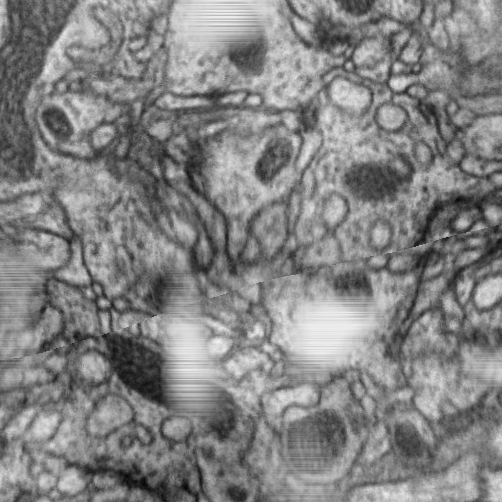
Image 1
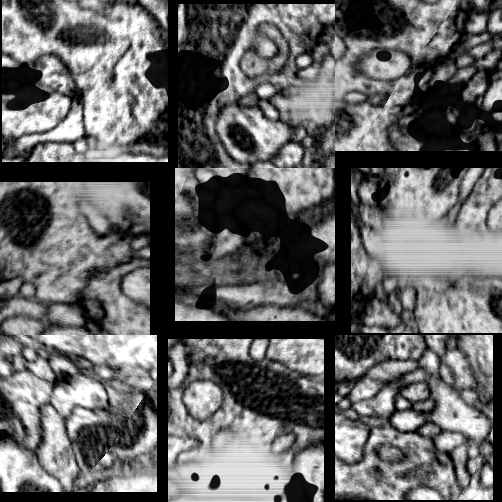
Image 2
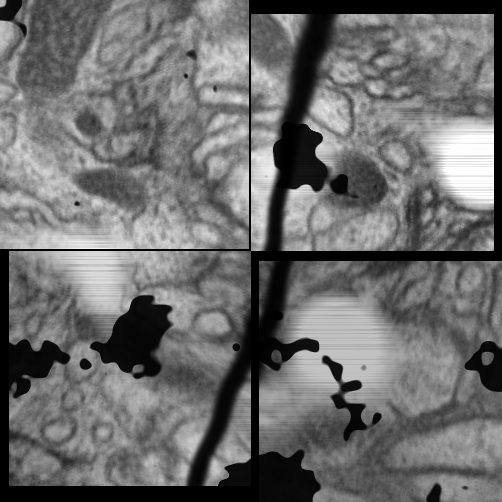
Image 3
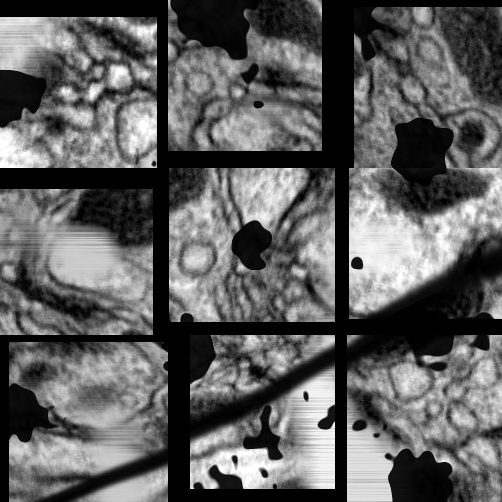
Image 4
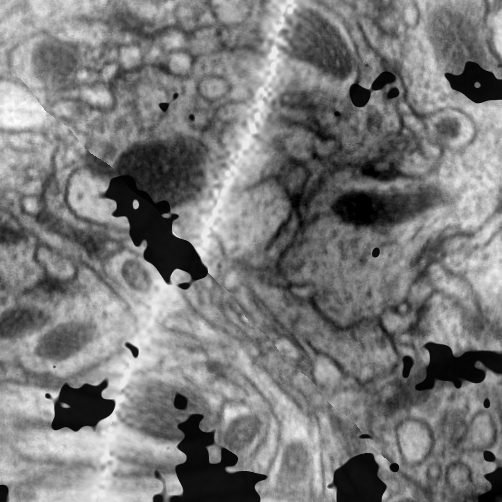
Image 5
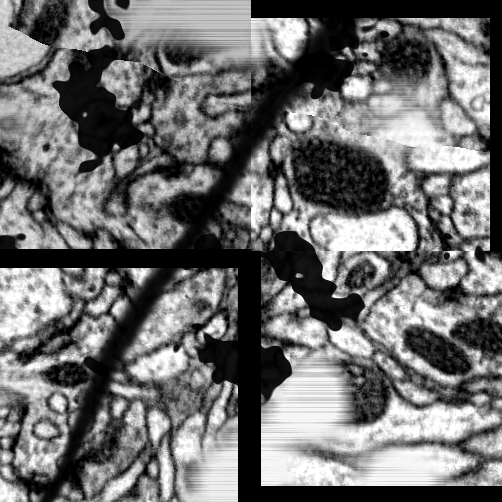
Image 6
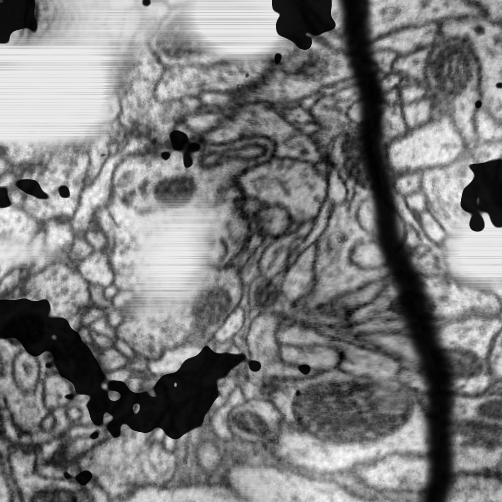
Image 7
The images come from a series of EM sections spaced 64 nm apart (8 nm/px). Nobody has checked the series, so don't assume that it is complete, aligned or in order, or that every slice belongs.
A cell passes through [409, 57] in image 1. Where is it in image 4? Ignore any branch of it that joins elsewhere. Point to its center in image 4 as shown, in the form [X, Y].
[82, 63]

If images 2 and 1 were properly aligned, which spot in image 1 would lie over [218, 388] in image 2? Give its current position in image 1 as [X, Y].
[102, 358]

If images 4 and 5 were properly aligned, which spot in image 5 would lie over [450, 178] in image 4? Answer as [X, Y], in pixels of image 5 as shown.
[423, 192]

